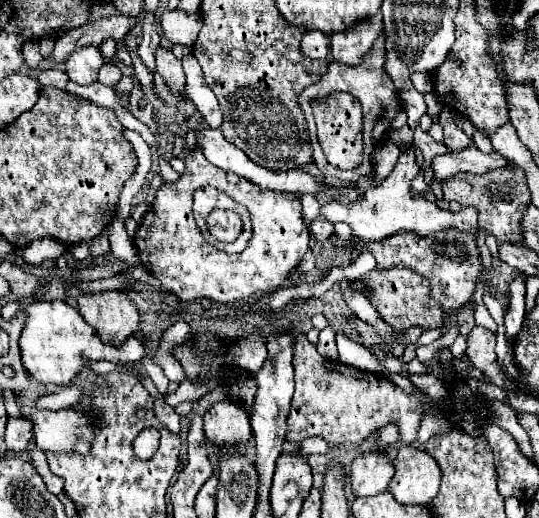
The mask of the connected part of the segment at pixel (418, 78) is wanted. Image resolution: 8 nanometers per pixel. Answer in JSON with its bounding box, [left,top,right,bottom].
[411,72,433,95]

